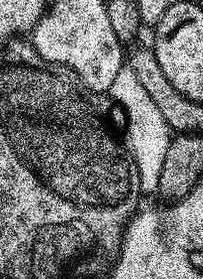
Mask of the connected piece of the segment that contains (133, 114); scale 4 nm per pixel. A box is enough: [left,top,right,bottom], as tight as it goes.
[110,65,174,195]

